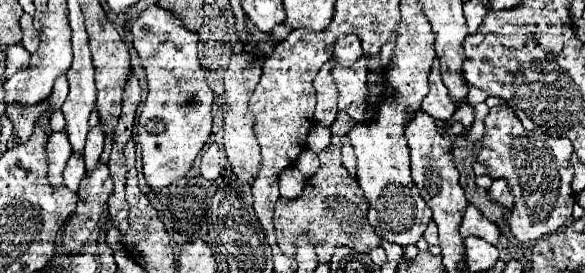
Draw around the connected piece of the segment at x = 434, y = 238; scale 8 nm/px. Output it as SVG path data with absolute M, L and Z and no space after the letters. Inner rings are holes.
M434 222L428 224L428 228L426 228L426 232L424 232L424 240L428 242L430 254L440 256L440 250L442 250L442 248L438 246L438 228L434 228Z

